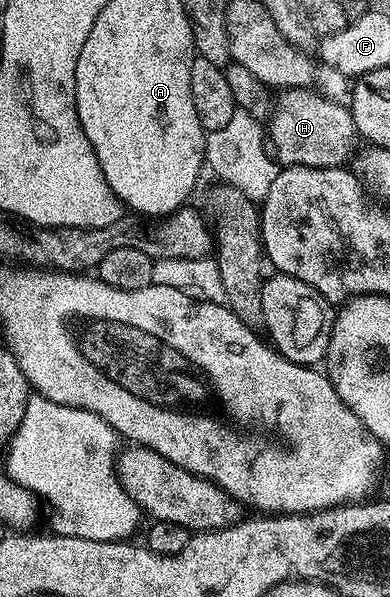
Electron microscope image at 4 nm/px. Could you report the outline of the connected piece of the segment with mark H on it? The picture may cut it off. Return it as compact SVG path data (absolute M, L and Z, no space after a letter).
M293 87L280 95L269 120L269 147L283 167L341 167L352 162L361 136L350 106L342 107L306 87Z

